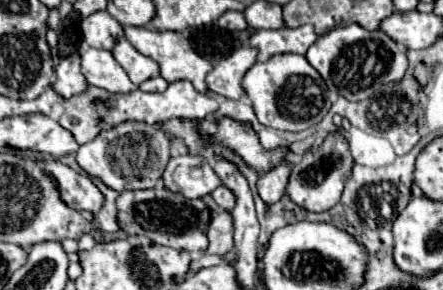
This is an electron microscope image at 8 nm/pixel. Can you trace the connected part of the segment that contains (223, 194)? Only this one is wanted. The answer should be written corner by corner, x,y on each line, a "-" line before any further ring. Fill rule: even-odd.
219,186
211,196
213,196
213,200
217,202
217,206
219,206
221,210
225,210
225,212
231,212
231,210
233,210
233,206
235,206
235,196
231,196
231,192
229,192
227,188

